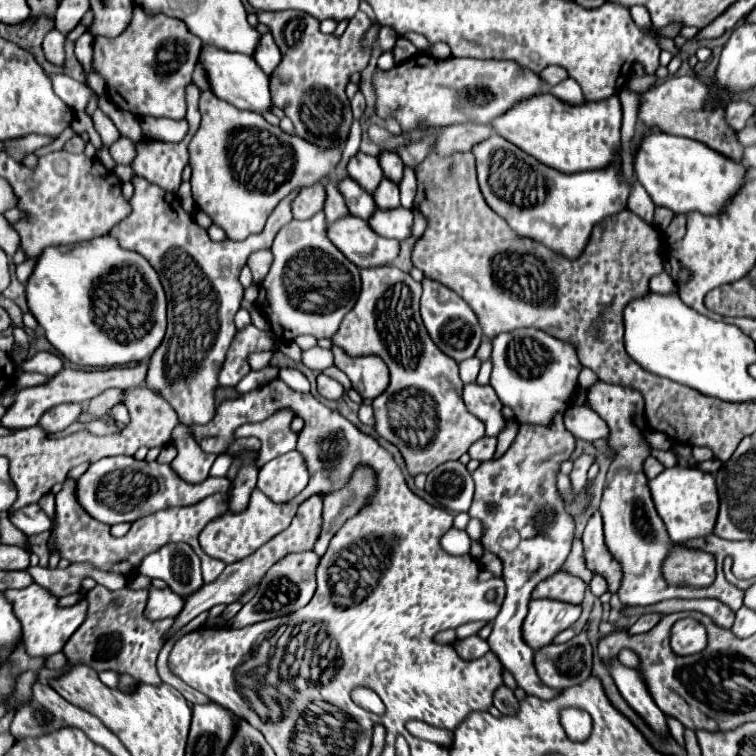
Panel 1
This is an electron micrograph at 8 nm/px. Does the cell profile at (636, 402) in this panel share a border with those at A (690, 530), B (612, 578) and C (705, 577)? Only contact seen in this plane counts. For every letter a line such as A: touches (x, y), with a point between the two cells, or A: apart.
A: touches (659, 514)
B: touches (609, 552)
C: touches (689, 584)

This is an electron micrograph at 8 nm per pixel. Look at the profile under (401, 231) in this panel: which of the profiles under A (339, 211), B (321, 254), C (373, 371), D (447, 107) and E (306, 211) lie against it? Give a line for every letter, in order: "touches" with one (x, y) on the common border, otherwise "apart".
A: apart
B: apart
C: apart
D: apart
E: apart

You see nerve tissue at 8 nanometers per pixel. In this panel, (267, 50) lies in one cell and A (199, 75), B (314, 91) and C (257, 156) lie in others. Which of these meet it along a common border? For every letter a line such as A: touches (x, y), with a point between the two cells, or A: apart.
A: apart
B: touches (279, 51)
C: apart

